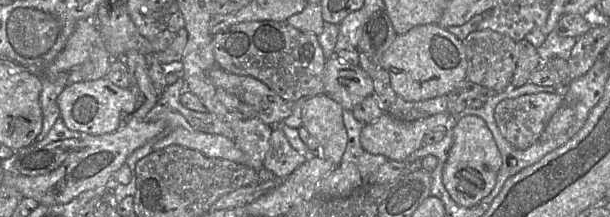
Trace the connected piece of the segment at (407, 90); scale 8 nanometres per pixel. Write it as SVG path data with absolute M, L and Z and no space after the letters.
M438 24L420 25L403 35L397 35L382 57L381 69L388 72L390 84L397 96L406 101L424 101L447 95L466 78L467 56L463 42Z

